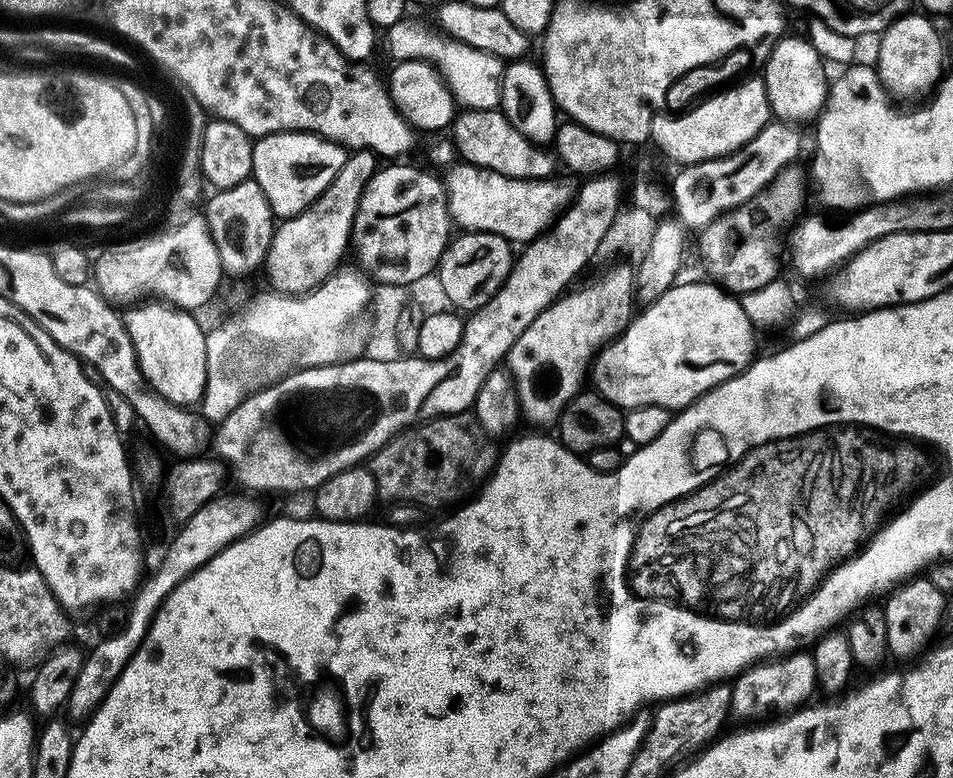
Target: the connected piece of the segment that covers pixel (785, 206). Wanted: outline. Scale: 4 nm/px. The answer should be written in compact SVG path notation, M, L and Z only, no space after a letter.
M793 162L785 165L783 169L759 193L755 199L749 200L741 207L734 208L712 221L703 229L704 260L708 268L717 276L715 279L729 293L743 294L756 291L777 279L780 268L780 235L784 228L788 228L796 219L801 219L800 211L804 208L804 172L799 168L799 163Z

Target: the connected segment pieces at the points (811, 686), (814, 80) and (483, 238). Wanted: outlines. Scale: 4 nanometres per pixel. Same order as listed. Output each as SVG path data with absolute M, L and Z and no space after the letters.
M801 650L771 662L760 662L735 677L731 685L731 715L740 720L750 720L746 722L760 722L768 718L771 712L791 714L807 705L811 701L808 699L811 698L812 691L815 693L817 688L816 667L807 651Z
M788 34L772 45L772 52L763 61L762 79L766 86L768 105L772 107L772 116L777 121L800 126L803 120L815 121L824 111L828 101L830 76L824 73L825 61L807 39L799 35Z
M464 232L453 239L444 250L438 265L440 288L453 309L464 314L476 312L497 290L504 279L512 273L514 263L513 245L506 238L489 232Z

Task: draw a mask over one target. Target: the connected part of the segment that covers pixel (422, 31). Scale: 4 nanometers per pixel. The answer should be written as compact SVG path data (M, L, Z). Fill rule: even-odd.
M405 18L394 22L386 30L388 52L393 61L427 60L444 78L445 84L452 91L455 103L469 108L500 108L500 78L504 75L505 65L499 56L478 50L469 44L453 39L452 36L427 28L416 20ZM436 31L436 32L435 32Z

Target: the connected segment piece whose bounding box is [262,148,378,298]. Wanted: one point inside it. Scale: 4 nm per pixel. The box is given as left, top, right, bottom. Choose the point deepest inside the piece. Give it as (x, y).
(306, 249)

